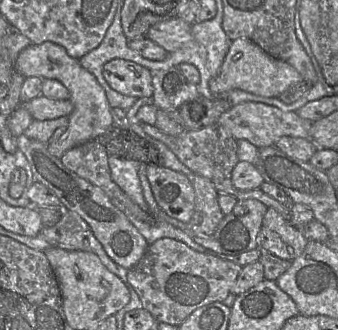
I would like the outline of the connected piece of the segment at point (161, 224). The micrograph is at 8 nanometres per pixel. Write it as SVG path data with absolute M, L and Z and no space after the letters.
M132 215L127 216L127 219L143 236L148 245L152 244L158 239L169 238L180 241L197 252L205 254L213 253L207 251L207 249L192 241L186 231L174 227L173 225L169 224L168 222L162 219L155 219L154 224L148 224L139 221Z

